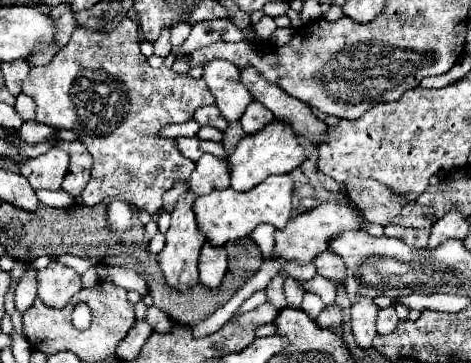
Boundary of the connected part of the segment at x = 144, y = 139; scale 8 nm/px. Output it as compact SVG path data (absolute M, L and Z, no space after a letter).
M123 19L121 25L109 33L87 29L73 31L67 47L63 47L49 65L31 67L23 93L33 97L37 105L37 121L43 125L55 129L77 129L81 119L81 141L93 155L91 179L81 193L87 205L93 207L103 203L105 197L117 197L131 201L131 207L137 207L139 211L143 209L149 215L159 213L163 205L163 193L173 189L179 181L187 181L195 169L195 163L177 151L173 139L159 137L159 131L169 123L185 123L193 119L195 109L215 103L203 79L173 73L169 67L153 69L147 63L147 57L139 51L139 33L133 19Z

